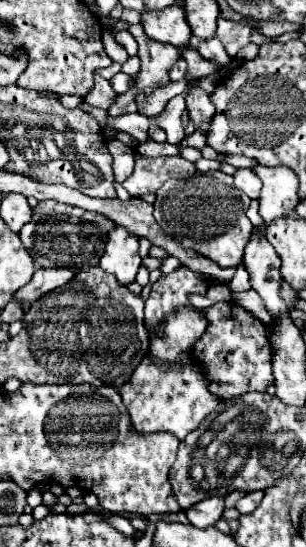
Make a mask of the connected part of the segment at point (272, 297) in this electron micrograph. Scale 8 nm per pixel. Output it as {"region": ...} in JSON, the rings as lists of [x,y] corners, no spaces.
{"region":[[[255,230],[251,236],[251,242],[245,248],[243,256],[245,268],[251,274],[253,290],[263,298],[267,310],[273,316],[281,314],[281,296],[277,292],[279,288],[279,266],[281,260],[277,260],[277,252],[273,252],[273,246]]]}

